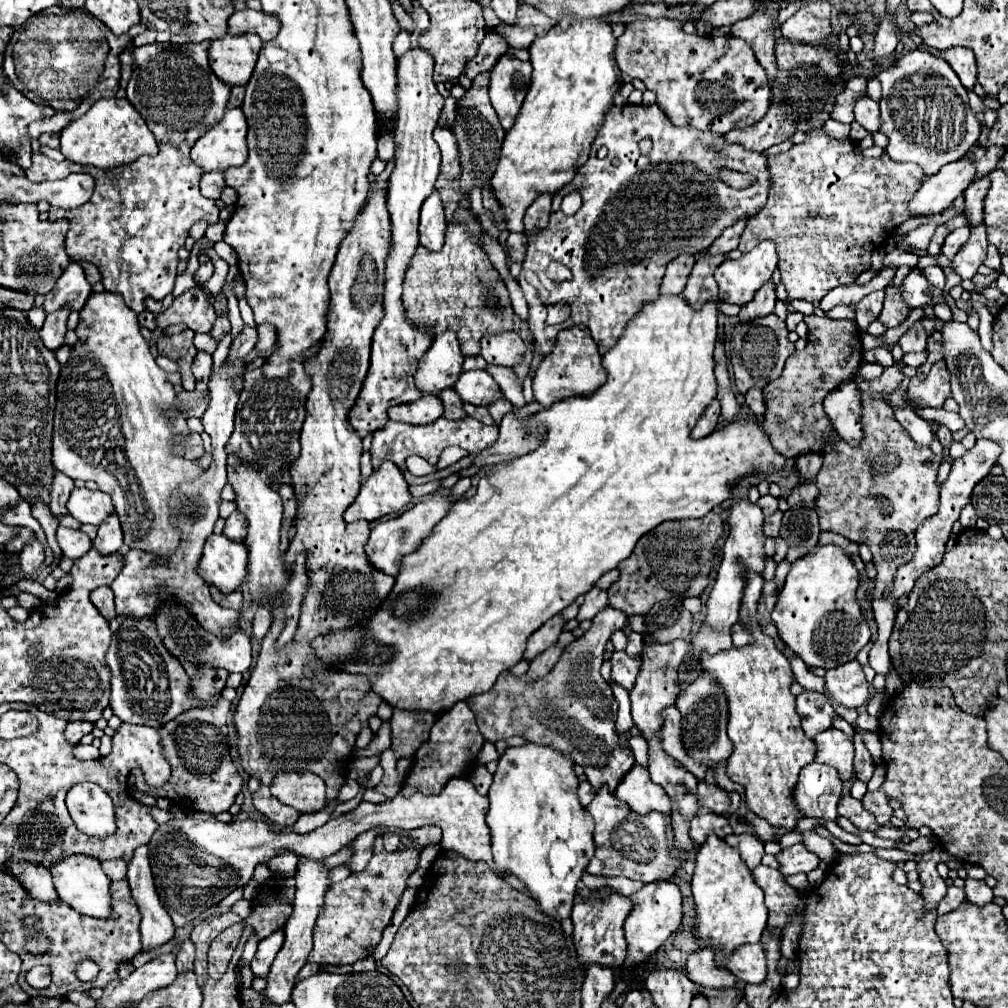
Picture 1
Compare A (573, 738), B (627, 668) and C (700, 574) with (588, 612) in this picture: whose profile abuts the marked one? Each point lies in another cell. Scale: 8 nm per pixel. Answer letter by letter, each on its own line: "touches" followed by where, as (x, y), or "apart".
A: touches (599, 611)
B: apart
C: touches (607, 598)

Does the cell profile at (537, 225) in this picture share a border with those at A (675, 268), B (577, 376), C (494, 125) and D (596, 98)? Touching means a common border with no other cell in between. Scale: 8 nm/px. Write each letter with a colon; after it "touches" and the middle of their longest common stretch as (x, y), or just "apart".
A: apart
B: apart
C: apart
D: touches (529, 206)

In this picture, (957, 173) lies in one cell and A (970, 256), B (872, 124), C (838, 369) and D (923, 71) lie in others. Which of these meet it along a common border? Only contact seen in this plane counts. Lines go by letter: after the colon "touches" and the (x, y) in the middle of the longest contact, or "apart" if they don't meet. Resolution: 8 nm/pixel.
A: apart
B: apart
C: apart
D: touches (945, 164)

